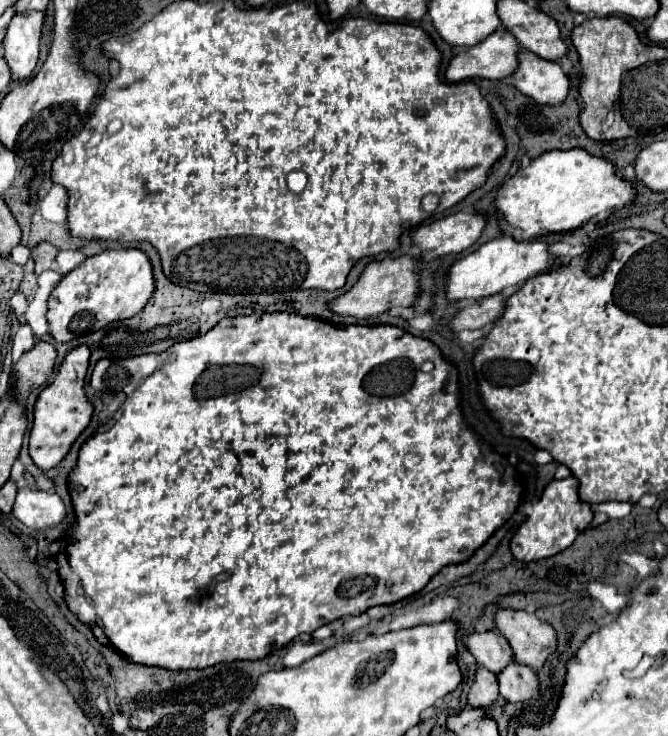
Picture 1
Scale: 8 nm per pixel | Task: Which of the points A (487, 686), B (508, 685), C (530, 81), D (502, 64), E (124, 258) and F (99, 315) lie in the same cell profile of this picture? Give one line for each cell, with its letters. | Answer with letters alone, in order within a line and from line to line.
A
B
C
D
E F

